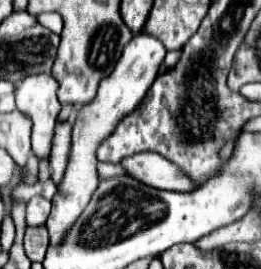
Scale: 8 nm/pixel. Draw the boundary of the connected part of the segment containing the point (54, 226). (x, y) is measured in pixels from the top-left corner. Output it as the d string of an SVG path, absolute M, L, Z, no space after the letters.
M146 31L138 33L132 37L132 41L126 45L120 61L116 63L114 71L102 79L98 95L94 97L94 103L84 105L78 111L78 119L72 129L72 151L70 151L70 161L64 173L62 183L58 185L58 193L52 199L52 213L46 221L46 229L50 233L50 243L58 245L70 225L78 219L78 215L86 209L86 203L90 201L94 189L98 187L98 173L96 173L96 147L114 131L118 121L132 113L140 99L146 95L154 79L158 77L158 69L164 61L166 47L160 43L156 35L150 35Z

